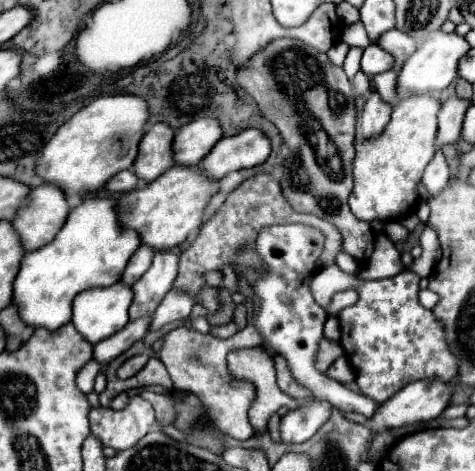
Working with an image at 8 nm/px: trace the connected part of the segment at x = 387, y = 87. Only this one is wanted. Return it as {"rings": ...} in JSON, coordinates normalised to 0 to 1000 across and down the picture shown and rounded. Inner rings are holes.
{"rings":[[[817,149],[817,153],[792,157],[787,161],[787,178],[792,178],[792,195],[804,204],[808,217],[825,221],[838,208],[838,195],[834,195],[834,153]]]}

